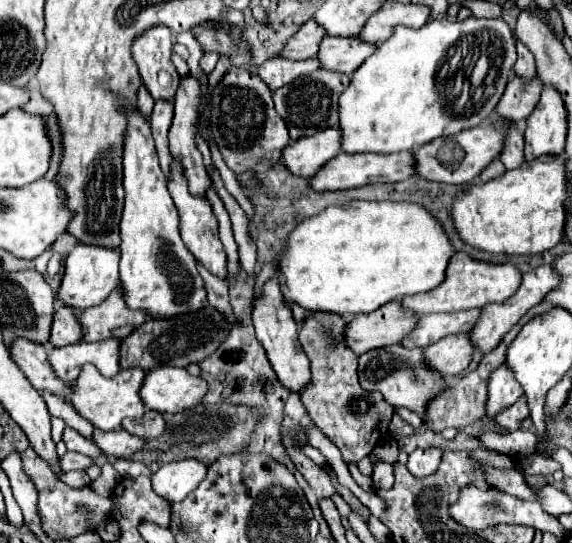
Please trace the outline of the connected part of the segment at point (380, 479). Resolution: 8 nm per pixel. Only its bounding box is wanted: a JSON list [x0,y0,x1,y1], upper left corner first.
[373,462,394,489]

